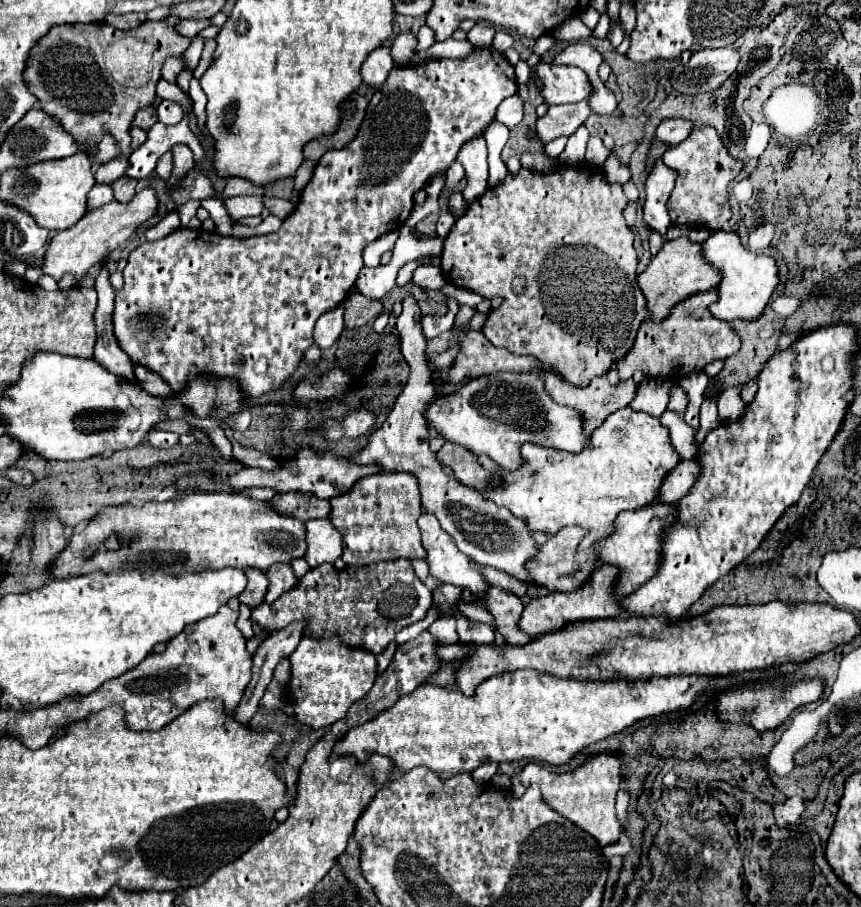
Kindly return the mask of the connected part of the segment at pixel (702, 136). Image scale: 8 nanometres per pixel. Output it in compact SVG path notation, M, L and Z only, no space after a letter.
M693 129L685 141L675 147L669 147L663 155L663 163L667 167L677 169L679 173L675 189L667 201L667 211L673 225L691 225L707 229L727 227L727 221L731 217L727 203L727 185L743 169L743 161L731 157L723 141L715 135L715 129Z

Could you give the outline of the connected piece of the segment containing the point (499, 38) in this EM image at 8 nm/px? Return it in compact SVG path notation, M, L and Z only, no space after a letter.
M497 31L495 39L493 39L493 43L491 43L493 51L499 51L499 53L505 53L511 45L513 45L513 37L511 37L509 33L503 33L503 31Z

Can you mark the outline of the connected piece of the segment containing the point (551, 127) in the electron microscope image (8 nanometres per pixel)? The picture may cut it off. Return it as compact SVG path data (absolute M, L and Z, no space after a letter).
M587 101L571 105L553 105L544 117L536 122L537 134L543 145L557 137L569 137L589 117Z

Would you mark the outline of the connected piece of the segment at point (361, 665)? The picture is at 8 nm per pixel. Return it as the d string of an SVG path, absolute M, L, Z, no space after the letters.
M301 641L291 653L291 683L287 687L287 701L295 705L295 717L313 729L329 727L343 719L351 705L367 695L375 681L377 659L361 649L349 649L339 641Z

